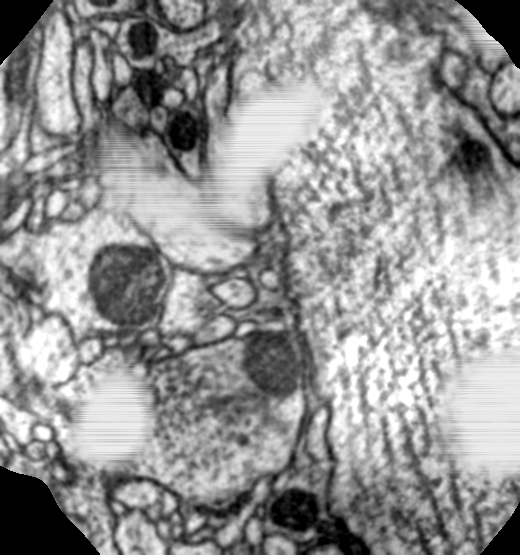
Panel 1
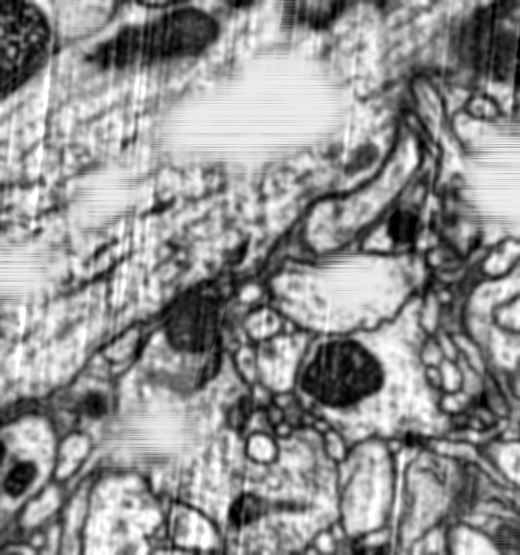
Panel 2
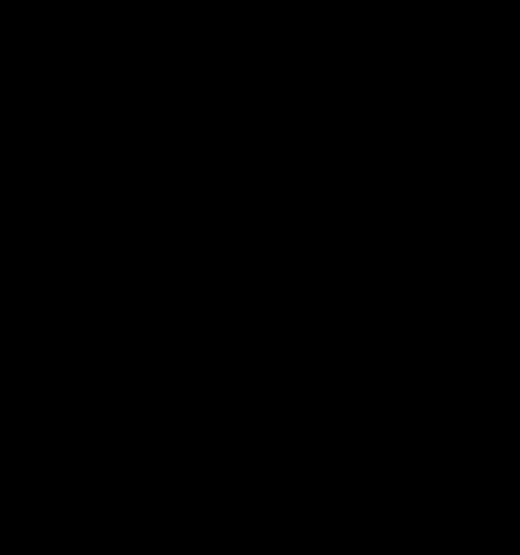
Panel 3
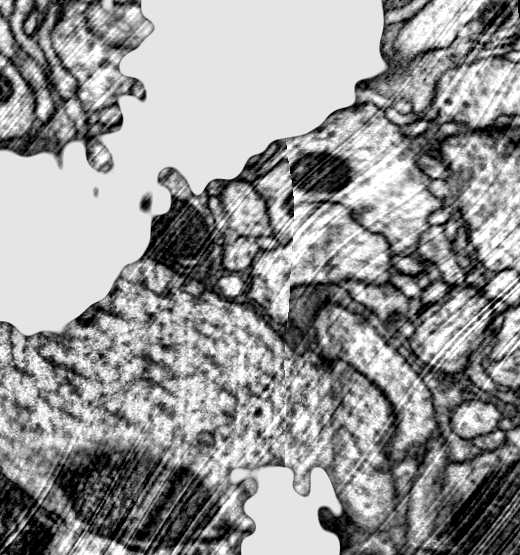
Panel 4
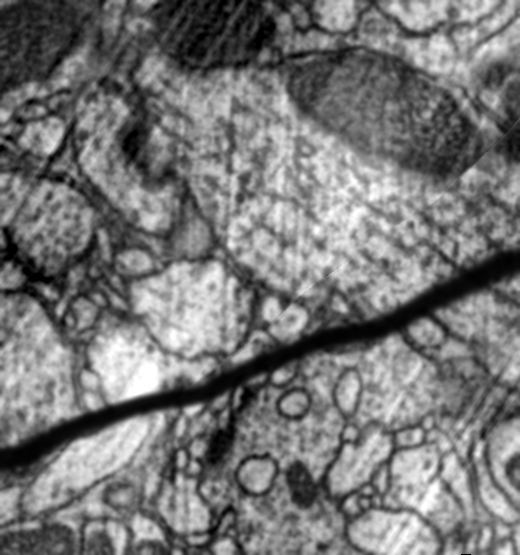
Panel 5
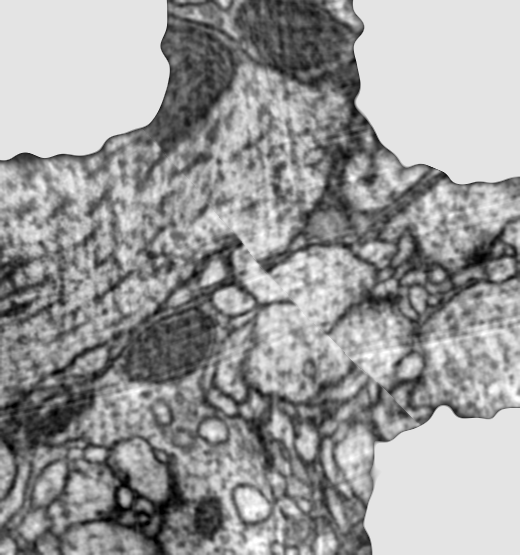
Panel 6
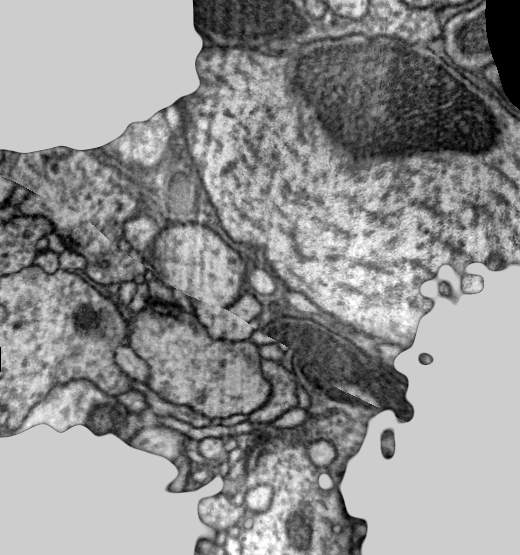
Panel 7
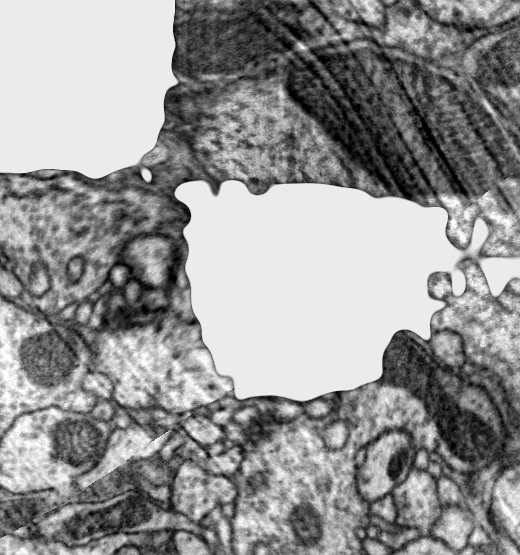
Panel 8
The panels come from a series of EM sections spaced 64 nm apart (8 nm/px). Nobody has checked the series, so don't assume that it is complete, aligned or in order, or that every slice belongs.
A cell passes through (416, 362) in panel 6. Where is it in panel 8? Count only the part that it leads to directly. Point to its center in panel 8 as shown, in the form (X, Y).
(100, 384)

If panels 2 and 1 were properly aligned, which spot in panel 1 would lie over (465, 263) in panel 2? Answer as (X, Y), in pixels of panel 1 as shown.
(121, 114)

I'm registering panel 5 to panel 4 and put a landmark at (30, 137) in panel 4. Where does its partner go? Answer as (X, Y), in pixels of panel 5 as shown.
(487, 412)

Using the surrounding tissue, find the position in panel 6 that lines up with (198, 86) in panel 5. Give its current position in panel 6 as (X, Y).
(307, 88)

